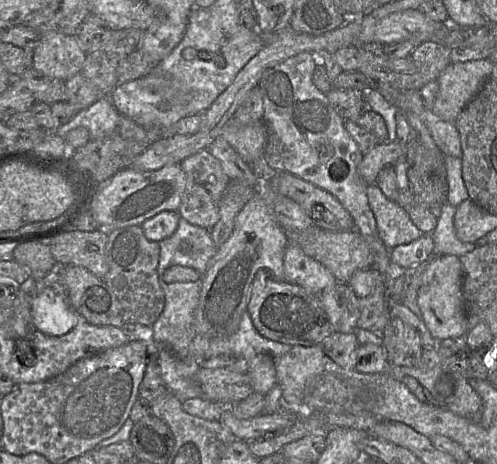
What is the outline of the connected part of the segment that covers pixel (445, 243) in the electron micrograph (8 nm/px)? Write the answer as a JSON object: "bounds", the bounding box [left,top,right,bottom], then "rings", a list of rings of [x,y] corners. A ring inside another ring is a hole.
{"bounds":[431,202,476,257],"rings":[[[448,202],[441,205],[441,215],[437,218],[437,225],[431,233],[435,256],[454,255],[461,257],[476,248],[475,243],[465,243],[456,237],[453,223],[455,212],[456,207]]]}

